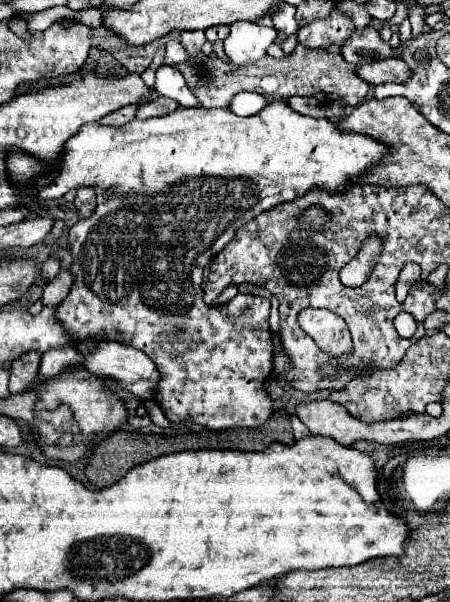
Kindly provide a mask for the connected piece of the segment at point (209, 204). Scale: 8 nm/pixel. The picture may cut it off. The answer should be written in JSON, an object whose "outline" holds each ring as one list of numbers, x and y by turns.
{"outline":[[275,101,275,103,267,105,261,113,251,115,251,117,239,117,225,107,223,109,179,107,179,111,173,111,167,117,153,117,153,119,145,119,145,121,133,119,131,123,121,125,121,127,105,127,99,123,83,125,79,129,79,135,73,135,65,143,63,153,61,153,63,159,59,159,59,165,57,165,59,169,57,169,55,179,49,181,49,185,45,185,37,195,33,195,35,199,57,199,69,190,80,187,93,187,95,195,97,195,95,213,85,221,77,221,69,229,69,249,73,251,71,275,75,275,75,281,73,281,69,295,57,305,57,313,55,313,57,321,65,327,73,345,79,341,101,341,101,335,107,335,107,331,109,331,107,327,115,327,121,333,117,337,119,343,127,343,127,345,143,351,155,363,155,367,159,371,155,401,159,403,159,407,163,409,165,417,171,423,181,423,189,417,195,423,209,427,211,431,229,429,229,427,259,427,259,425,263,425,273,413,273,401,263,391,263,383,273,371,273,341,271,341,271,329,269,329,271,303,263,297,239,293,235,299,225,303,225,309,213,309,211,305,203,303,201,269,205,269,207,261,211,261,235,237,235,231,239,229,239,225,243,227,245,223,249,223,259,213,263,213,263,211,267,211,279,203,293,201,293,199,305,195,311,187,321,187,321,189,327,189,329,193,335,193,339,187,351,185,351,179,355,175,363,173,363,169,379,163,379,159,385,153,387,153,387,149,379,141,373,141,365,135,341,133,341,131,337,131,333,121,301,115,301,113,293,111,285,101]]}

